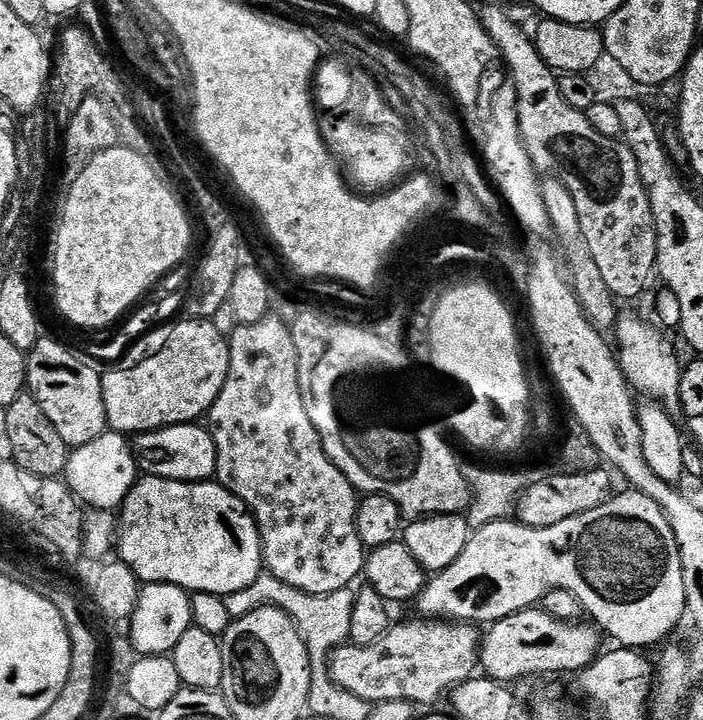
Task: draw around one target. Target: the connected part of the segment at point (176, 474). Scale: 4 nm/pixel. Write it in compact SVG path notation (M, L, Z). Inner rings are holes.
M196 422L175 424L169 428L159 428L156 432L139 433L134 440L137 469L149 476L161 476L167 480L211 481L216 475L216 447L211 431L200 426Z

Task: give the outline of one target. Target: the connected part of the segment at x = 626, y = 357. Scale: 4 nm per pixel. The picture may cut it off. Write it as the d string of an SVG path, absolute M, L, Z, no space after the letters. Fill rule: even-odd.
M632 312L626 313L625 316L623 313L617 319L614 336L616 336L615 347L618 349L620 369L637 393L648 394L650 396L647 397L653 401L661 402L676 418L682 414L680 402L682 364L681 361L678 362L671 342L664 336L666 334L657 325L654 326Z

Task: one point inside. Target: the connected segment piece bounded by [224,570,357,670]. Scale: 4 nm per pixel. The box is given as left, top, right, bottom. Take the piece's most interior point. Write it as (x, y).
(324, 620)

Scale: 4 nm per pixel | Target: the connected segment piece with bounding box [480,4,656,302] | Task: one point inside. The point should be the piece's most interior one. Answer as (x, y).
(616, 217)

